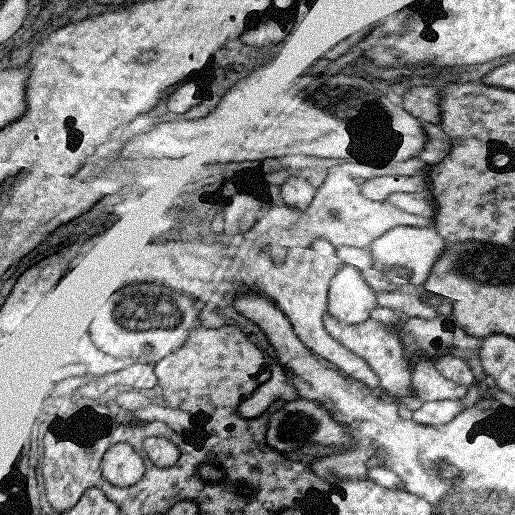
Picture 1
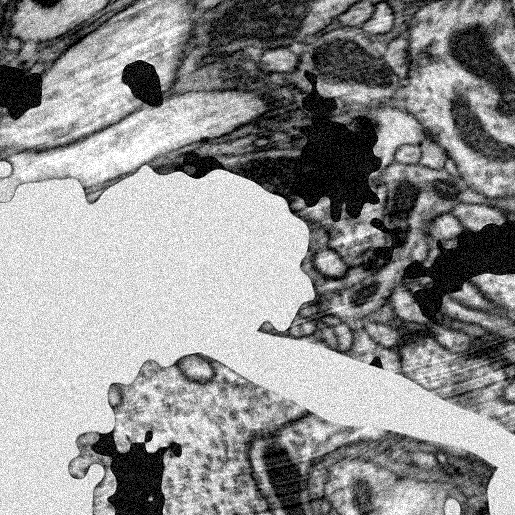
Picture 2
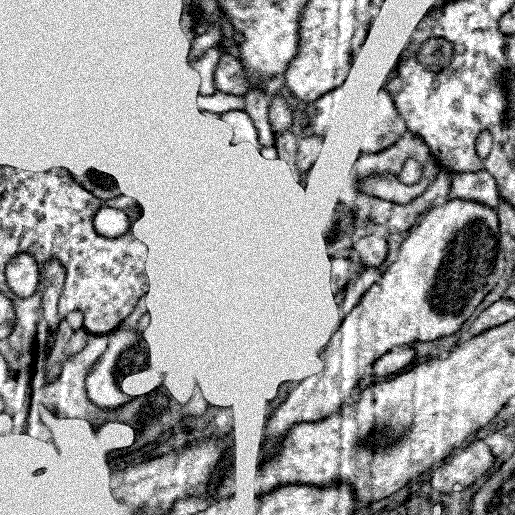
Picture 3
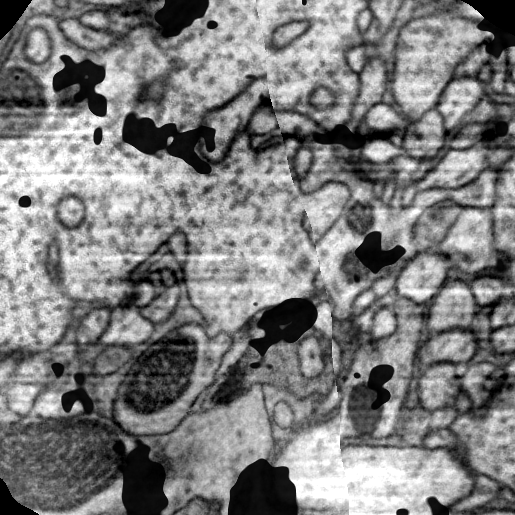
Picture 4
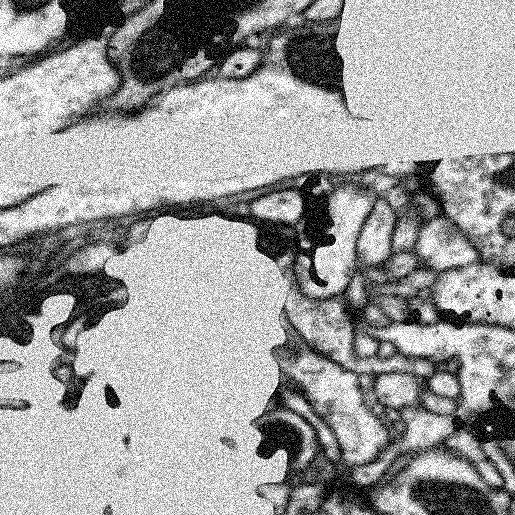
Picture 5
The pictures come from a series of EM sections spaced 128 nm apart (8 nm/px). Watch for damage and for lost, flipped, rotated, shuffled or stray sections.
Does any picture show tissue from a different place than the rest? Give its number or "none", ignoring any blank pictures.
none

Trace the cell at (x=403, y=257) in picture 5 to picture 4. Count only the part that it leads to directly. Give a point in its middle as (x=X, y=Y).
(x=423, y=139)

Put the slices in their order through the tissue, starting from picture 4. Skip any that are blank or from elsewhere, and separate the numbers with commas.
4, 2, 5, 3, 1

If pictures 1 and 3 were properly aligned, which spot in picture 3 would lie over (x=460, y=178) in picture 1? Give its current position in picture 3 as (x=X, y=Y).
(x=463, y=139)

